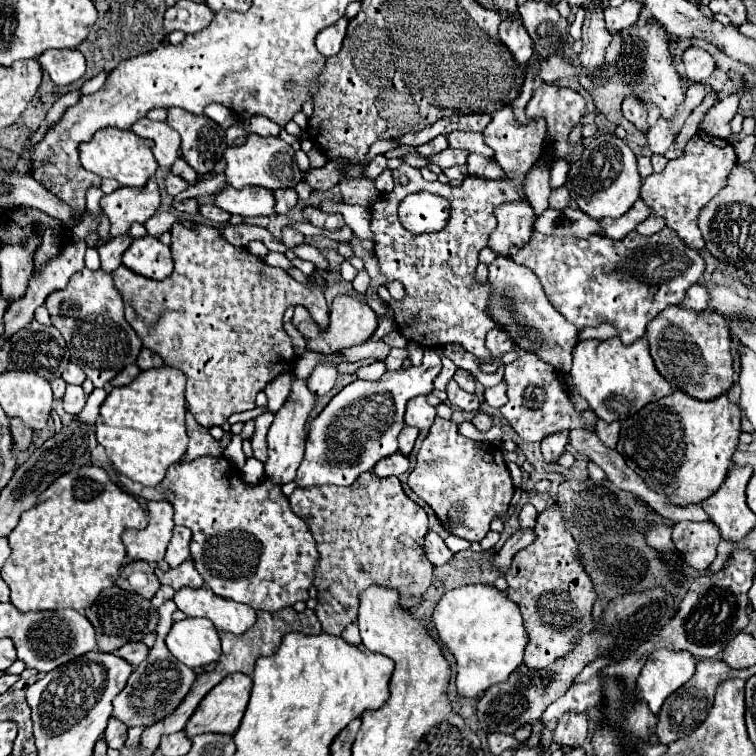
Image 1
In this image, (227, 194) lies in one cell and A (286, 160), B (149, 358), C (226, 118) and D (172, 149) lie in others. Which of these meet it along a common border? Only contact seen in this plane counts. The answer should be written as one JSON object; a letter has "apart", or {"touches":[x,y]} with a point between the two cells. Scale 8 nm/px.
{"A":{"touches":[249,186]},"B":"apart","C":"apart","D":"apart"}

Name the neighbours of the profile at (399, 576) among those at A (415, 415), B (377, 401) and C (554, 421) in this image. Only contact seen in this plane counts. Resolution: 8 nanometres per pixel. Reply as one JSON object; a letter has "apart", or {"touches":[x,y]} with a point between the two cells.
{"A":"apart","B":{"touches":[336,484]},"C":"apart"}

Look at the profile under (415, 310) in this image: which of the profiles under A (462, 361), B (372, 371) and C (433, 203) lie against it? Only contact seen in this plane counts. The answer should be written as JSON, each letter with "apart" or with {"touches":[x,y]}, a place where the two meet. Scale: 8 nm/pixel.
{"A":{"touches":[463,348]},"B":"apart","C":{"touches":[426,232]}}

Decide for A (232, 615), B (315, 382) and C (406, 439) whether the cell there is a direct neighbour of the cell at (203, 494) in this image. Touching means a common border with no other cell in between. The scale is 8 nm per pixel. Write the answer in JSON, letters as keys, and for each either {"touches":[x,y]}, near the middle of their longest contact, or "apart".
{"A":{"touches":[229,599]},"B":"apart","C":"apart"}

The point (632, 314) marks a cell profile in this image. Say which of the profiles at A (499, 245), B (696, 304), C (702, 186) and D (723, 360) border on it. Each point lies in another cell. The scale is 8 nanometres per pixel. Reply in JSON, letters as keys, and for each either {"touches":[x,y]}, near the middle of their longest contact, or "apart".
{"A":{"touches":[521,245]},"B":{"touches":[687,291]},"C":{"touches":[682,239]},"D":{"touches":[657,315]}}

